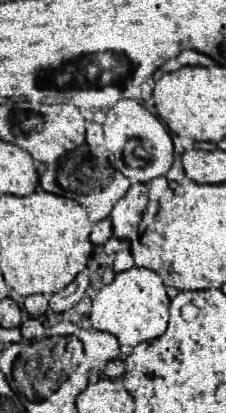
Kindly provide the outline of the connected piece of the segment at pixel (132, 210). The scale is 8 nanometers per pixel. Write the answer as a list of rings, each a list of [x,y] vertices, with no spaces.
[[[132,185],[128,193],[112,207],[110,223],[112,223],[112,235],[128,241],[132,225],[144,215],[148,207],[148,185]]]

